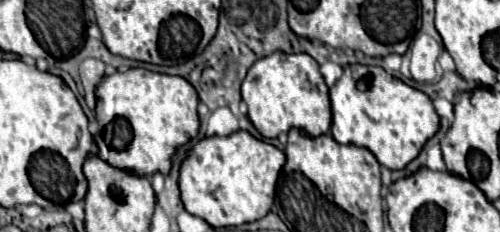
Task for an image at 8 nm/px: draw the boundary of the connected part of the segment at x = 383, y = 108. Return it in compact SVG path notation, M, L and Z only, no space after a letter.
M354 64L344 68L342 78L330 88L332 102L332 136L340 144L368 148L388 170L404 170L424 144L440 130L440 118L432 100L390 76L384 68Z

